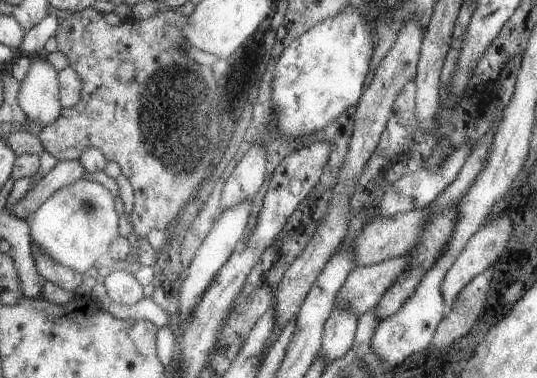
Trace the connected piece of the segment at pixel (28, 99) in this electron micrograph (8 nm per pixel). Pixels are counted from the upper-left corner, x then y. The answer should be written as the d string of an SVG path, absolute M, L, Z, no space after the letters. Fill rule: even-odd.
M39 57L31 61L27 75L20 82L17 99L25 115L43 128L60 117L65 108L60 102L57 71Z

